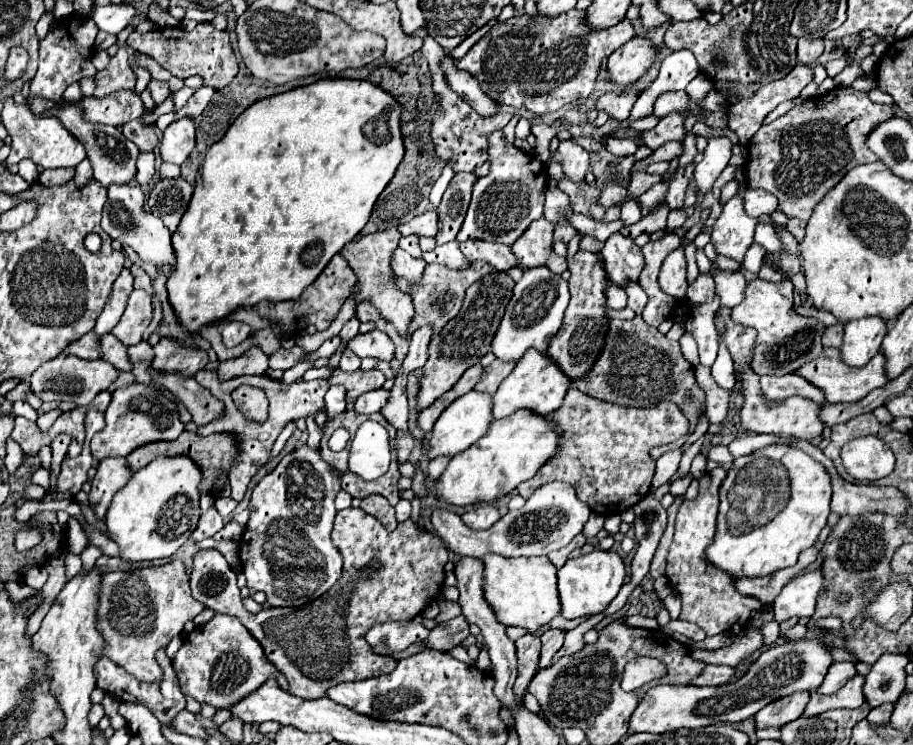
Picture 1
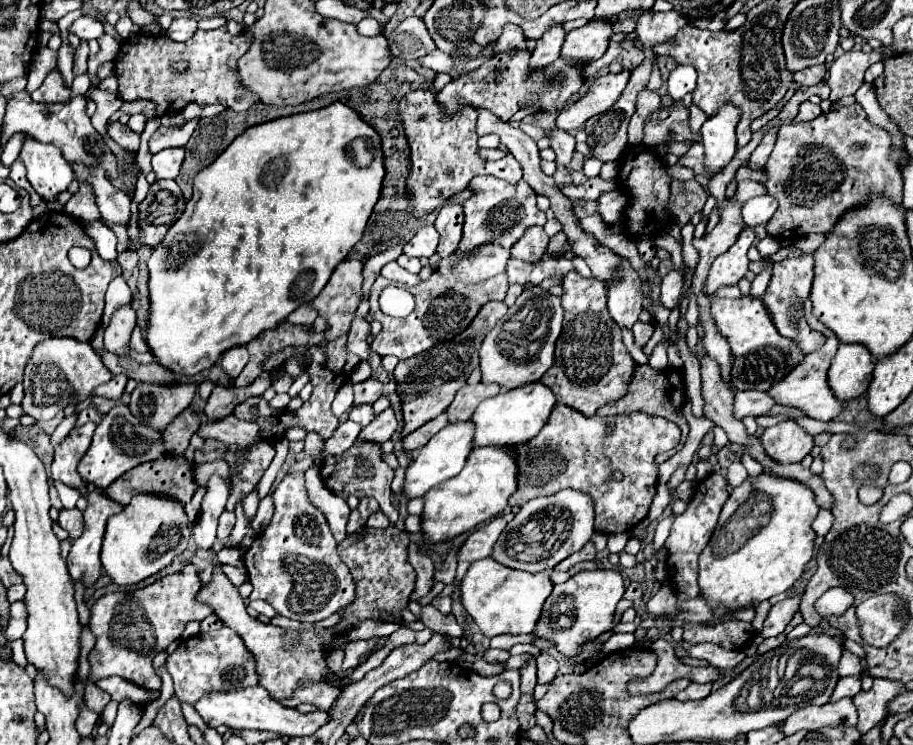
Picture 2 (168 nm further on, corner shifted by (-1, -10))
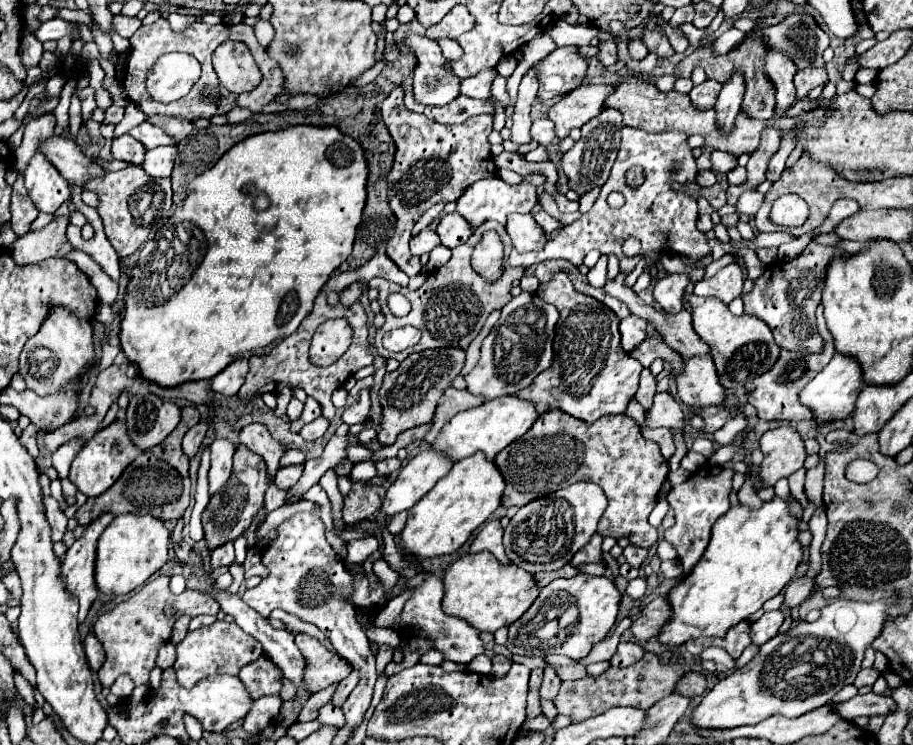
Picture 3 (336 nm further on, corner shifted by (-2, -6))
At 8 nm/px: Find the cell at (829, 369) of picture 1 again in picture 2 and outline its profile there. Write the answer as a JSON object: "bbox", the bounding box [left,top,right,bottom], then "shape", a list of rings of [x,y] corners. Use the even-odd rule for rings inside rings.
{"bbox":[767,301,845,421],"shape":[[[807,301],[804,303],[804,313],[807,313],[807,321],[813,329],[821,331],[825,335],[825,343],[821,349],[817,349],[815,353],[811,355],[805,355],[803,363],[799,363],[799,367],[795,367],[787,377],[783,377],[775,387],[771,387],[767,391],[767,395],[771,395],[771,399],[775,399],[777,405],[783,405],[783,407],[793,407],[793,409],[799,409],[803,411],[807,417],[811,419],[817,419],[817,421],[831,421],[835,415],[841,413],[841,409],[845,407],[845,403],[841,403],[829,389],[827,385],[827,369],[829,369],[829,363],[839,347],[839,339],[819,323],[819,319],[815,319],[815,315],[811,313],[811,303]]]}

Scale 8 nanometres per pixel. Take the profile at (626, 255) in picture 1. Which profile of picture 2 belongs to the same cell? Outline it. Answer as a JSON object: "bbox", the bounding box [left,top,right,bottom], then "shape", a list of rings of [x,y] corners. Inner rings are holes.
{"bbox":[607,259,641,329],"shape":[[[623,259],[619,271],[623,273],[623,279],[609,285],[607,305],[611,319],[619,327],[631,329],[641,313],[641,281],[637,277],[637,271],[631,269],[627,259]]]}

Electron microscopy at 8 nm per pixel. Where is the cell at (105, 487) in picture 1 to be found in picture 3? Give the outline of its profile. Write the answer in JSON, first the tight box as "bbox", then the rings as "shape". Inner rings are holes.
{"bbox":[64,513,114,621],"shape":[[[104,513],[86,525],[84,535],[72,543],[64,555],[64,579],[68,579],[68,591],[80,599],[78,619],[84,621],[92,601],[98,597],[98,587],[94,581],[96,573],[96,543],[104,527],[114,519],[112,513]]]}

